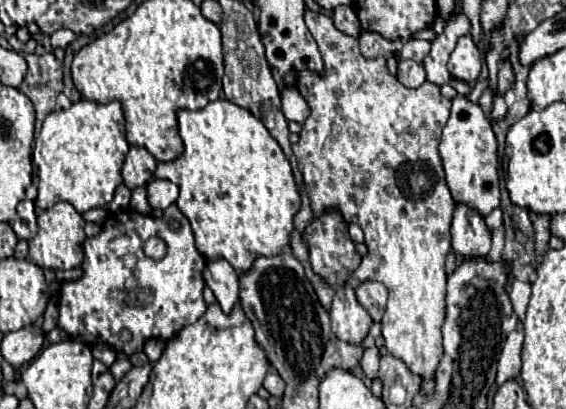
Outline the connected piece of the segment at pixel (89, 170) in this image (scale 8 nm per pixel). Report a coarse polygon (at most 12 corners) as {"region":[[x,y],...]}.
{"region":[[119,101],[49,113],[35,205],[107,207],[129,143]]}

